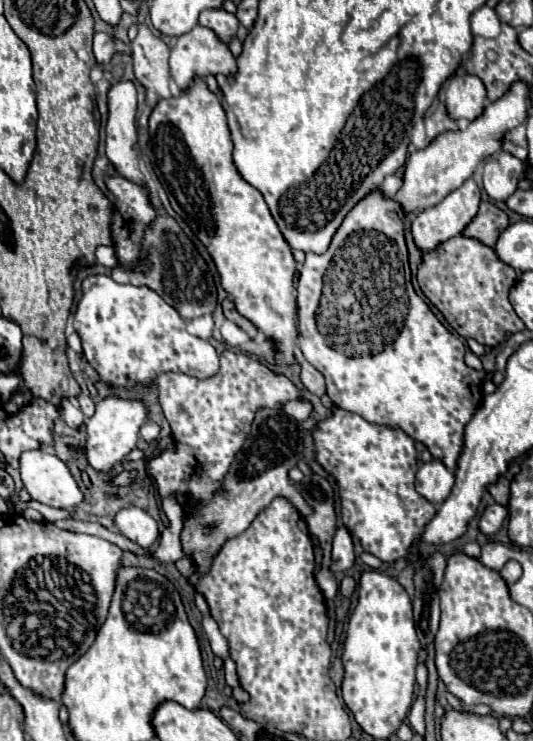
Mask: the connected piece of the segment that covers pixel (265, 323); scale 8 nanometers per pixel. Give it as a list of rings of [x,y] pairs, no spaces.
[[[196,80],[188,90],[184,90],[178,98],[160,100],[150,114],[150,152],[148,158],[152,168],[164,186],[170,206],[174,212],[192,228],[194,236],[206,246],[210,252],[216,270],[220,274],[220,284],[228,292],[228,298],[234,302],[236,310],[248,318],[270,342],[276,344],[276,356],[282,358],[288,366],[298,364],[294,354],[294,346],[298,340],[298,324],[296,324],[296,298],[294,298],[294,274],[296,260],[292,258],[292,250],[284,240],[278,224],[274,222],[262,194],[250,186],[236,170],[232,162],[232,140],[226,122],[224,108],[216,94],[208,90],[202,80]]]

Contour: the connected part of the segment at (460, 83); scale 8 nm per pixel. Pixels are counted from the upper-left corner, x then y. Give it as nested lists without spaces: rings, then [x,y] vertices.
[[[452,76],[446,82],[446,112],[452,120],[476,120],[484,112],[486,88],[476,76]]]

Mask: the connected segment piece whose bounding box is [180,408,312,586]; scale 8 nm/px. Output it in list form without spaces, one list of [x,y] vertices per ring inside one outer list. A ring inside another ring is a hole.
[[[260,408],[256,412],[252,430],[246,436],[242,450],[234,456],[234,462],[230,464],[230,470],[222,480],[222,488],[216,494],[212,494],[210,500],[200,502],[184,518],[180,544],[184,556],[188,556],[194,564],[194,572],[188,578],[190,586],[194,586],[200,580],[200,576],[204,576],[210,570],[212,558],[220,552],[222,544],[228,538],[234,538],[240,532],[244,532],[256,518],[256,514],[262,508],[266,508],[276,496],[286,498],[304,518],[312,514],[312,508],[304,504],[304,498],[288,478],[288,470],[294,468],[296,462],[300,460],[302,448],[304,448],[304,428],[294,418],[290,418],[282,410],[272,410],[272,408]]]

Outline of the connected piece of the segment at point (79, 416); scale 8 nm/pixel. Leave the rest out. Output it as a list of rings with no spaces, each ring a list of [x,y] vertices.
[[[62,400],[62,420],[70,426],[70,428],[80,428],[84,426],[84,414],[80,408],[72,406],[70,400]]]

